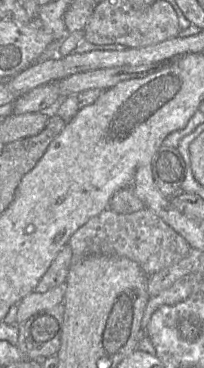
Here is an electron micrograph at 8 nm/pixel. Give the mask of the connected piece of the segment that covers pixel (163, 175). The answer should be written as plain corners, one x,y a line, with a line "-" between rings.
162,145
153,157
152,172
162,195
171,199
180,192
186,165
176,148

